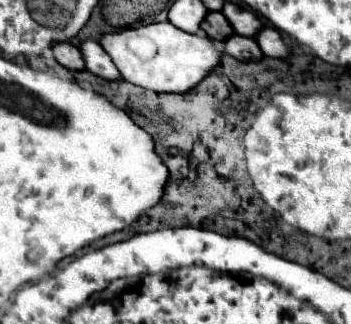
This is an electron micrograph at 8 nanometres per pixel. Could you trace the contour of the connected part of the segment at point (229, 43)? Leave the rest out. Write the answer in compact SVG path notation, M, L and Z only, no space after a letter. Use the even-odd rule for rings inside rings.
M233 34L231 38L225 40L225 52L237 60L263 60L265 58L255 38L247 38L239 34Z

